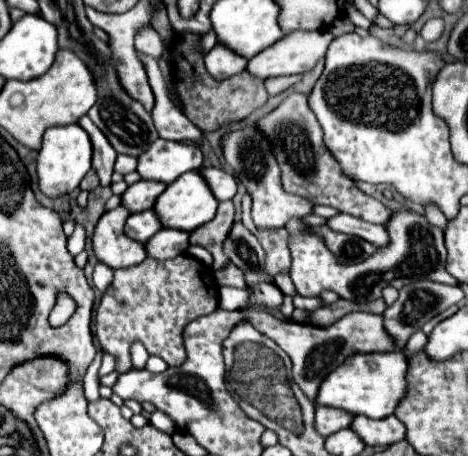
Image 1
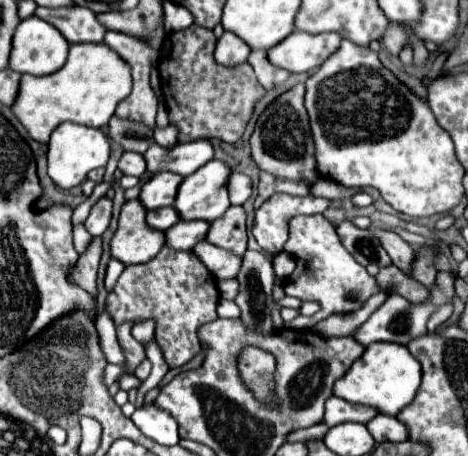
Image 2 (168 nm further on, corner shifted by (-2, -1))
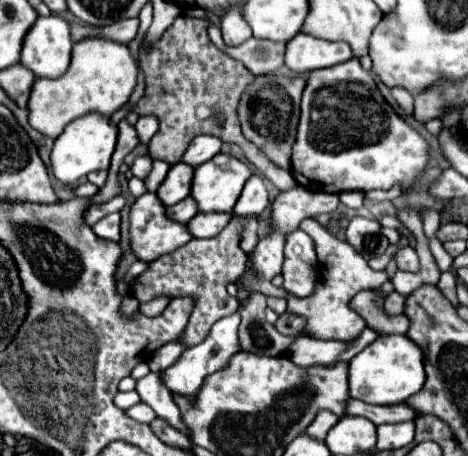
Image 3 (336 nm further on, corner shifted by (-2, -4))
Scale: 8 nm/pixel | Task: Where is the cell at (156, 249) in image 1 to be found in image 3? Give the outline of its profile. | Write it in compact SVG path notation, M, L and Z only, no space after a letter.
M199 212L189 222L189 230L191 230L193 238L213 238L229 224L231 218L233 218L233 214L227 214L227 212L209 212L209 214Z

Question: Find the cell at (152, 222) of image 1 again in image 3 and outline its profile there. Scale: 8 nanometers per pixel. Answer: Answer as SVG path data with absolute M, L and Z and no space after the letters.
M187 196L187 198L181 200L179 204L169 206L167 212L169 212L169 218L173 218L173 220L185 224L185 222L189 222L199 210L197 210L197 202L195 202L191 196Z

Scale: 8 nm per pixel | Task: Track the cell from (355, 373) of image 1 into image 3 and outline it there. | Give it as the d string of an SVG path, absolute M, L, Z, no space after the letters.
M389 334L371 342L349 362L351 398L367 404L401 404L417 394L425 384L423 352L405 334Z

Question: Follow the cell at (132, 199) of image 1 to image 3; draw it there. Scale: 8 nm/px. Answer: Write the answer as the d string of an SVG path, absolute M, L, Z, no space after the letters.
M179 162L179 164L171 166L165 182L157 190L157 196L161 198L161 202L167 204L167 206L173 206L173 204L181 202L183 198L187 198L191 194L193 172L195 170L185 162Z

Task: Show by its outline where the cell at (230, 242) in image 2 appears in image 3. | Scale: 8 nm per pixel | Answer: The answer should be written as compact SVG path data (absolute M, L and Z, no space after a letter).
M251 218L245 226L245 232L243 232L243 240L241 240L241 248L249 254L259 242L259 228L257 228L257 222Z

